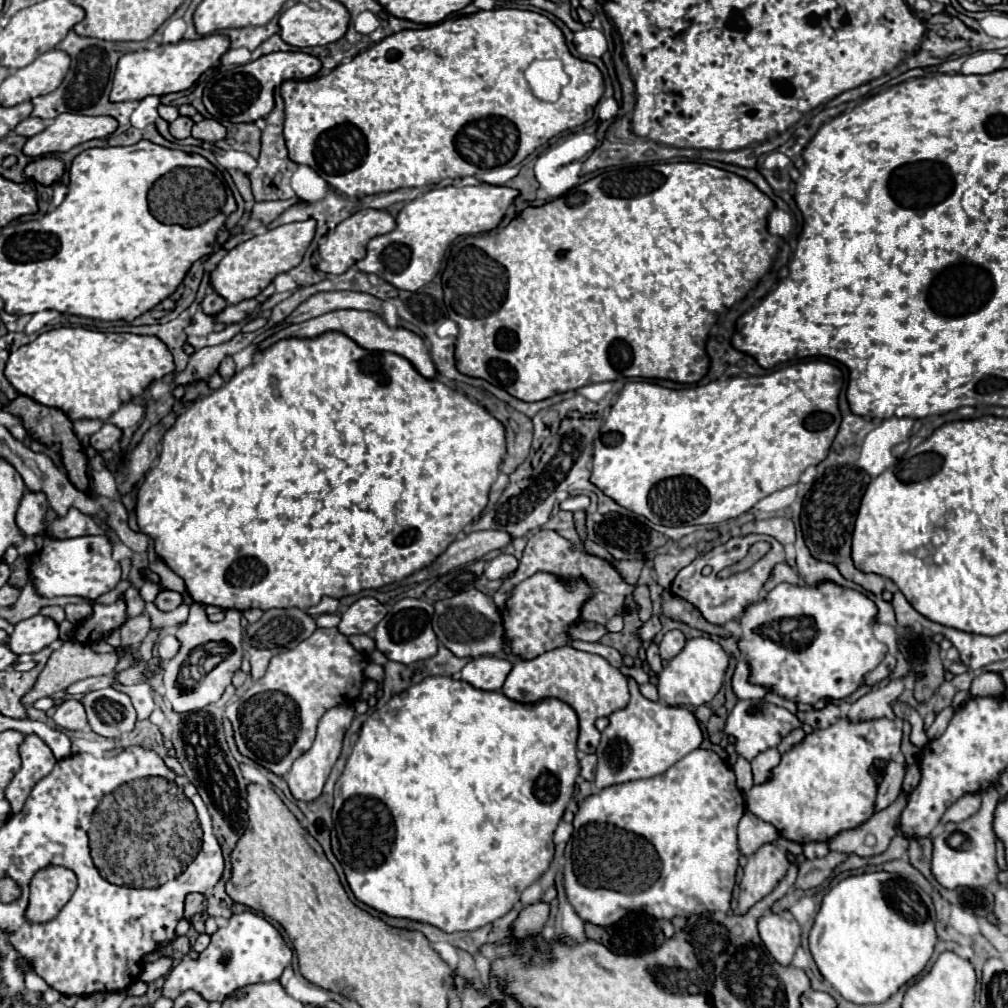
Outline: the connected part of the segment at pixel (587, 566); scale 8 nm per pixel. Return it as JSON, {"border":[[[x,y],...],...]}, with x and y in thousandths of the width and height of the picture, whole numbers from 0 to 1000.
{"border":[[[535,526],[533,530],[529,530],[519,546],[519,554],[515,556],[515,563],[511,565],[511,579],[519,577],[521,573],[529,571],[531,567],[545,567],[557,575],[570,575],[570,573],[578,573],[584,577],[586,583],[586,593],[578,599],[576,609],[572,613],[570,619],[576,617],[592,617],[592,619],[602,619],[610,609],[616,609],[618,605],[618,595],[622,589],[628,587],[630,581],[624,581],[616,569],[602,558],[596,556],[592,552],[586,552],[582,548],[572,546],[564,536],[561,536],[559,532],[555,532],[549,526]]]}

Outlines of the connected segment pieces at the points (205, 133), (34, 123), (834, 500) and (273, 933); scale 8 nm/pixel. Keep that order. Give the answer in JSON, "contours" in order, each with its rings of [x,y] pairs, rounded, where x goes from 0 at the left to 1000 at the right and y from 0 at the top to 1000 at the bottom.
{"contours":[[[[199,119],[191,125],[189,133],[191,133],[191,137],[203,139],[203,141],[215,141],[215,139],[223,137],[223,125],[217,123],[215,119]]],[[[29,115],[29,117],[25,117],[23,121],[17,123],[15,131],[21,133],[21,135],[27,135],[27,137],[29,137],[29,135],[35,135],[35,133],[43,131],[45,125],[47,125],[47,123],[45,123],[41,117],[33,117],[33,115]]],[[[834,460],[834,462],[822,462],[816,472],[813,472],[807,478],[807,484],[797,496],[797,506],[795,506],[795,528],[799,532],[799,540],[803,542],[805,550],[813,556],[830,560],[832,567],[856,581],[864,589],[874,589],[878,583],[878,573],[872,569],[858,569],[848,563],[844,556],[844,532],[846,532],[846,520],[850,514],[850,506],[854,500],[854,494],[864,478],[864,472],[858,470],[848,460]]],[[[243,903],[231,907],[225,919],[209,927],[209,935],[197,946],[197,950],[182,950],[176,958],[170,960],[170,964],[164,968],[162,988],[174,992],[184,982],[193,982],[205,994],[221,994],[229,984],[233,984],[239,978],[275,972],[281,966],[281,962],[289,956],[289,950],[291,944],[283,937],[281,929],[263,911],[255,909],[249,903]]]]}

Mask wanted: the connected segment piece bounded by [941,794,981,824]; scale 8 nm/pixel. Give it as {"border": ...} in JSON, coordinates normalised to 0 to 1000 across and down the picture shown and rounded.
{"border":[[[957,788],[953,790],[934,812],[934,817],[938,815],[955,815],[957,812],[965,810],[973,800],[973,790],[971,788]]]}

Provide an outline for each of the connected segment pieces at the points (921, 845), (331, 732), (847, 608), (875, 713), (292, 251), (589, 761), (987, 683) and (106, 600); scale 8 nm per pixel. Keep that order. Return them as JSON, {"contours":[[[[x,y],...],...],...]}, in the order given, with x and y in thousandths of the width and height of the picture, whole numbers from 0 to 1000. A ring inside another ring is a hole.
{"contours":[[[[906,831],[902,837],[902,853],[904,857],[918,867],[922,873],[924,871],[924,863],[922,863],[922,855],[924,855],[924,845],[926,845],[926,835],[924,831]]],[[[338,698],[338,700],[326,702],[320,708],[320,712],[316,714],[316,720],[314,720],[314,732],[313,732],[311,740],[291,756],[291,760],[285,768],[287,784],[295,794],[307,796],[307,794],[313,794],[318,788],[322,774],[326,772],[326,766],[328,766],[330,758],[334,756],[334,752],[338,748],[338,736],[340,736],[340,730],[344,726],[344,722],[348,720],[350,712],[352,712],[352,702],[348,698]]],[[[775,577],[769,581],[755,597],[747,597],[747,601],[739,603],[739,609],[733,613],[735,621],[735,633],[731,637],[735,649],[743,655],[743,677],[759,681],[767,688],[785,694],[789,698],[803,698],[807,700],[811,694],[822,692],[822,694],[836,694],[852,685],[856,679],[856,673],[860,667],[864,667],[880,649],[880,641],[872,637],[866,631],[866,619],[870,613],[870,601],[868,597],[844,583],[830,581],[828,577],[813,577],[811,581],[787,581],[781,577]],[[775,615],[789,615],[791,617],[791,629],[759,629],[757,621],[765,617]]],[[[898,673],[884,675],[878,683],[870,681],[858,687],[852,694],[848,694],[840,706],[840,712],[844,716],[854,714],[868,714],[868,712],[880,712],[884,708],[884,696],[888,696],[896,687]]],[[[311,216],[281,222],[271,228],[265,228],[263,232],[251,234],[221,254],[221,258],[209,270],[209,284],[213,286],[215,292],[219,292],[225,298],[225,302],[237,302],[239,298],[253,296],[271,280],[275,272],[289,268],[301,258],[301,252],[307,246],[311,234],[313,234]]],[[[580,748],[576,754],[574,754],[574,758],[576,758],[576,770],[580,772],[580,774],[590,774],[590,760],[592,760],[592,750],[590,748]]],[[[974,664],[967,666],[968,672],[962,682],[964,691],[989,691],[998,684],[993,670],[985,667],[974,667]]],[[[120,575],[112,585],[99,591],[96,597],[104,600],[111,599],[122,589],[122,587],[124,587],[124,585],[126,585],[126,583],[128,583],[128,577],[126,577],[126,575]]]]}

